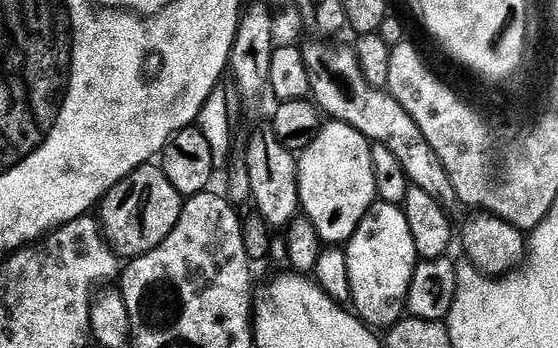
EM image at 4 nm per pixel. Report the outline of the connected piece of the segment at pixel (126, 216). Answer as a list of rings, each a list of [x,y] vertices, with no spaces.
[[[162,165],[139,166],[104,196],[97,210],[104,238],[120,259],[130,260],[153,252],[177,228],[183,215],[185,198],[169,184]]]

